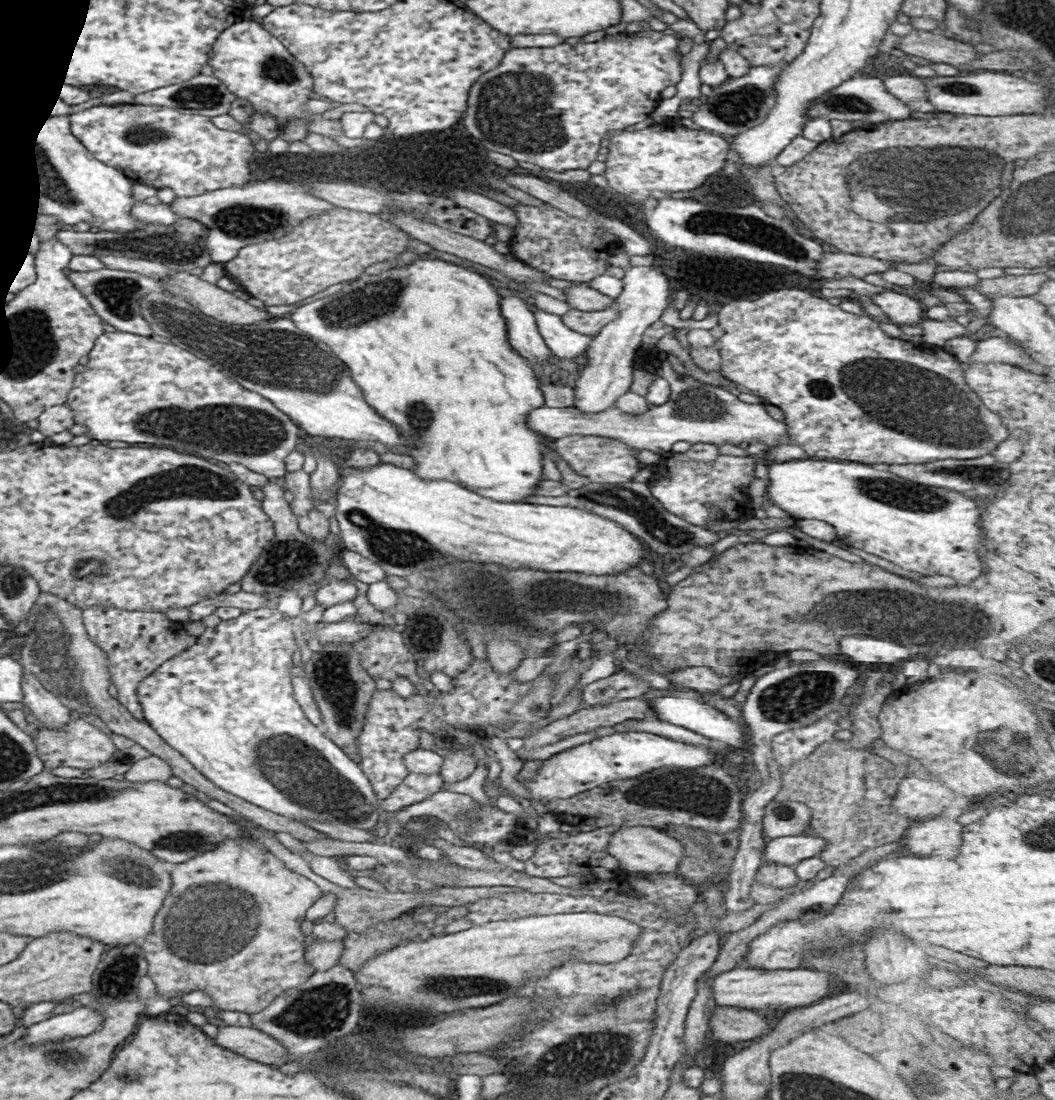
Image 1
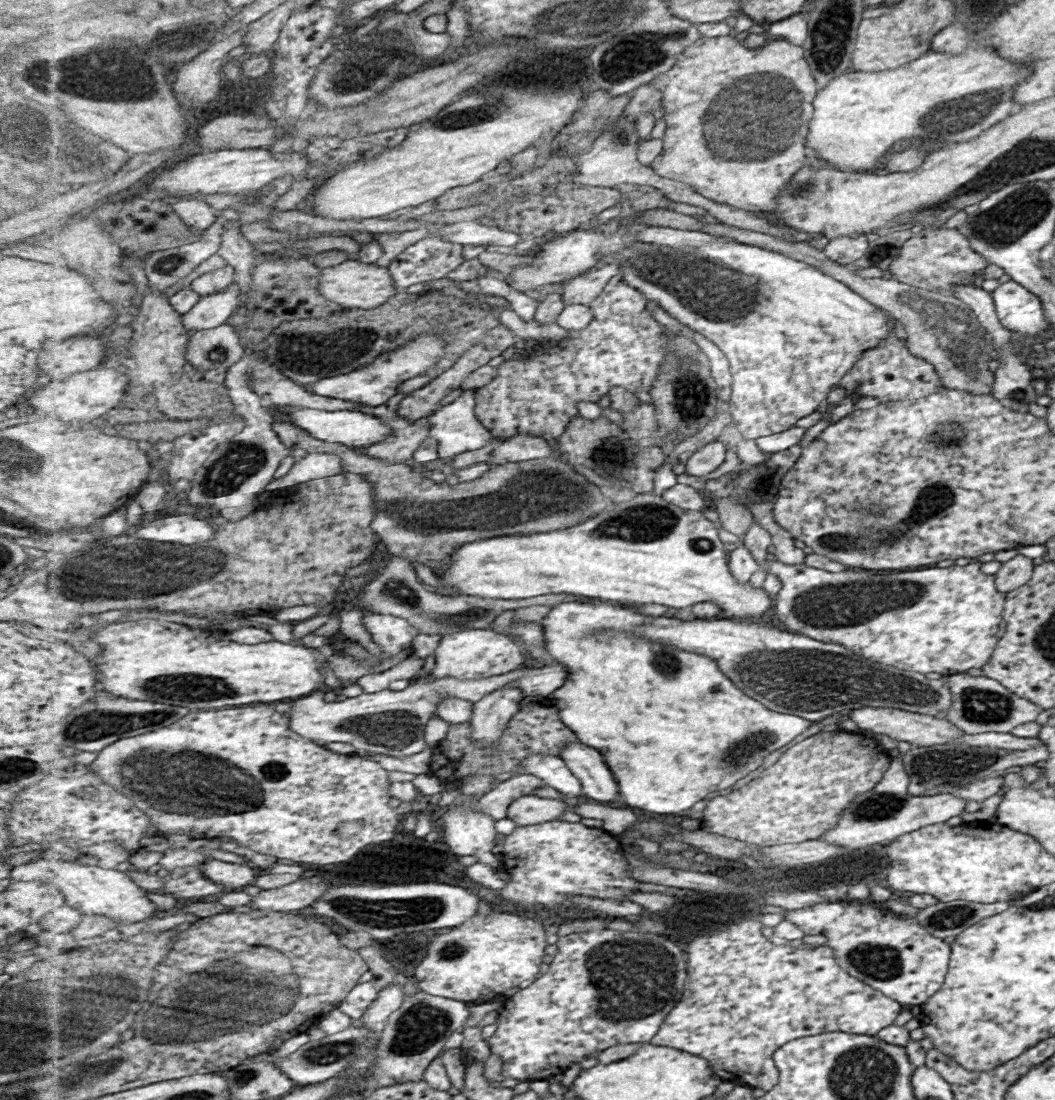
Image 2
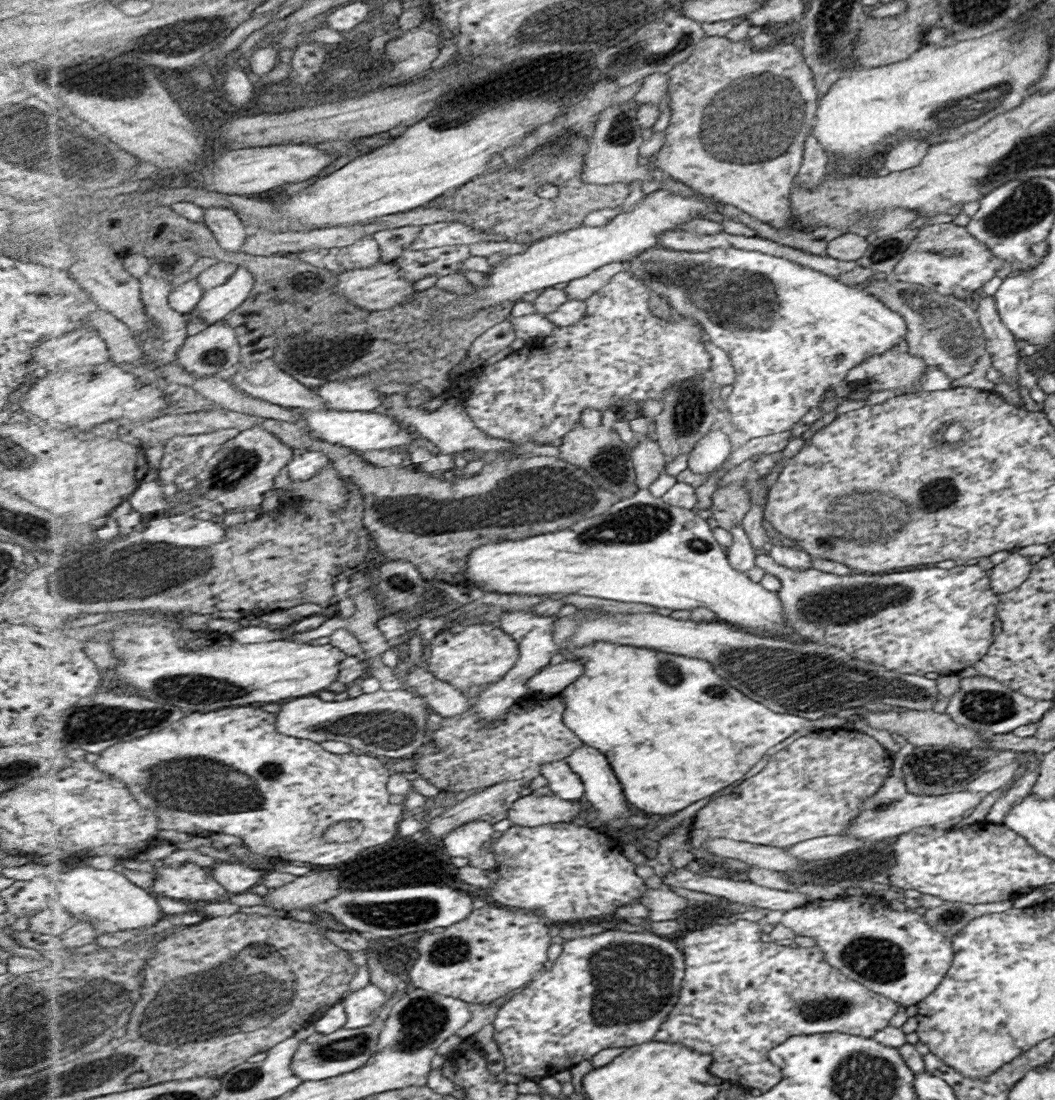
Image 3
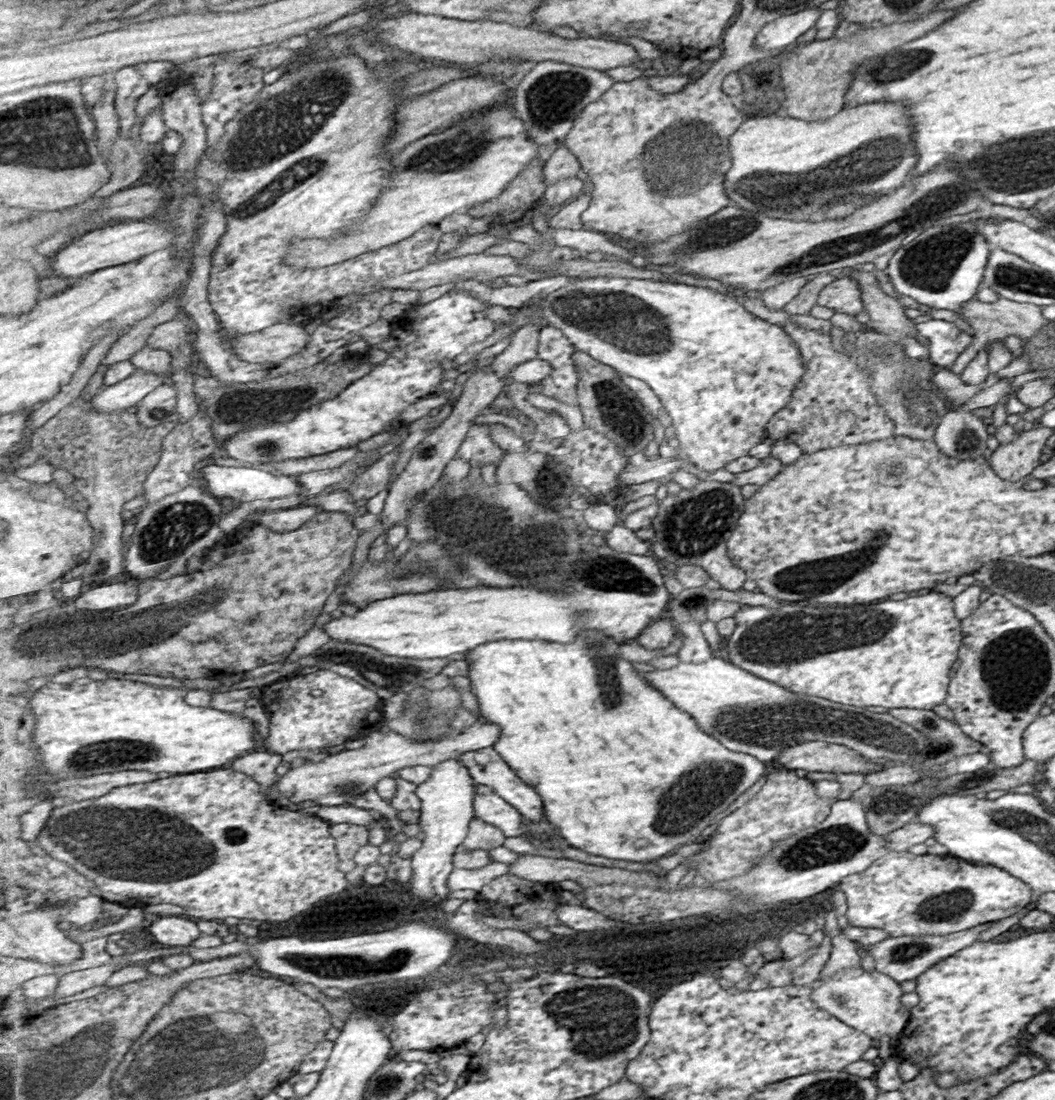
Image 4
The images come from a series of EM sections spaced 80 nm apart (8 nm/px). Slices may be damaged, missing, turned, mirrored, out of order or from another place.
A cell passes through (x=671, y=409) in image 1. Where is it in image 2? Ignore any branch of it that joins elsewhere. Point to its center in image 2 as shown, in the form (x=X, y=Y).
(x=392, y=723)

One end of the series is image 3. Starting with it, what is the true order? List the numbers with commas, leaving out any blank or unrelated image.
3, 2, 1, 4

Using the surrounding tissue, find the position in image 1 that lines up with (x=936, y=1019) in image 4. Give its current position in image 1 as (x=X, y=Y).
(x=189, y=26)

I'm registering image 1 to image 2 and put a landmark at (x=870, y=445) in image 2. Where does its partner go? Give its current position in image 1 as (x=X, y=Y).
(x=170, y=576)

